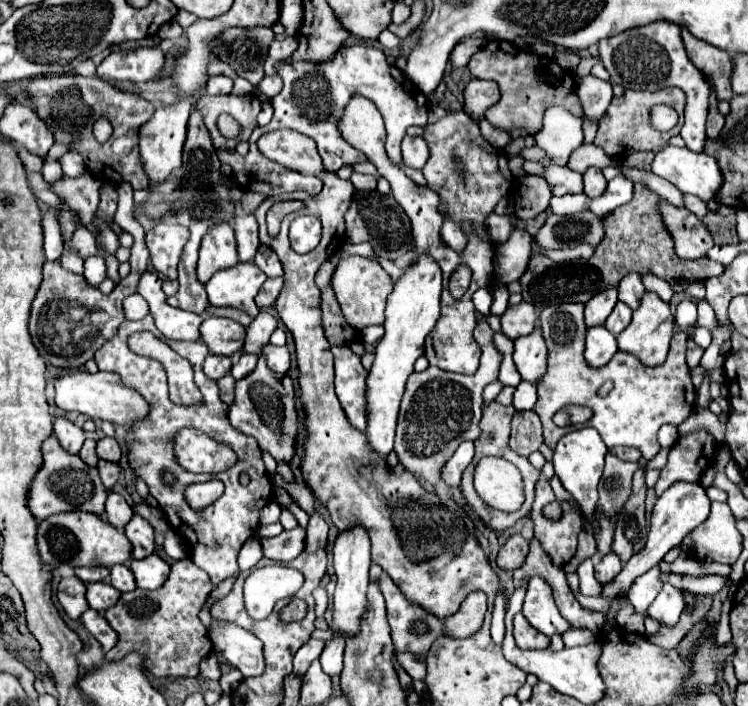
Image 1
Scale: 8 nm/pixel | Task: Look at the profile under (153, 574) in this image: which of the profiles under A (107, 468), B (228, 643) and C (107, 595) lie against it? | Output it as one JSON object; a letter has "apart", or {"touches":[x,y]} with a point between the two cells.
{"A":"apart","B":"apart","C":"apart"}

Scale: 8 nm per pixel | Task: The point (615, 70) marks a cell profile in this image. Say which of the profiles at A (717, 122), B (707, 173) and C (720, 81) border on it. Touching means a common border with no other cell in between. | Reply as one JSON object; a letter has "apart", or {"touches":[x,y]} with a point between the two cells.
{"A":{"touches":[707,112]},"B":{"touches":[693,150]},"C":{"touches":[688,57]}}

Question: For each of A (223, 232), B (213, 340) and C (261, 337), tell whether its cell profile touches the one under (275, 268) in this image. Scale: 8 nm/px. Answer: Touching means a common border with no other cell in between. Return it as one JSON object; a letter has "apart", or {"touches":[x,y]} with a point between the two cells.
{"A":"apart","B":"apart","C":"apart"}

